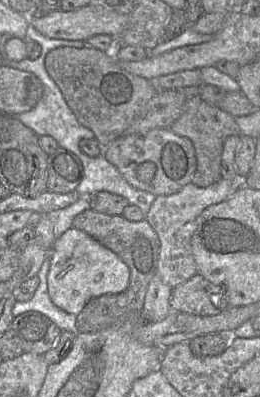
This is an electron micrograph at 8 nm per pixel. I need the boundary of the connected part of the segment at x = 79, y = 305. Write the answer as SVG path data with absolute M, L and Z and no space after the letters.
M69 228L57 238L49 251L48 294L60 309L77 315L86 303L104 294L123 292L129 284L129 268L107 247L82 230Z

